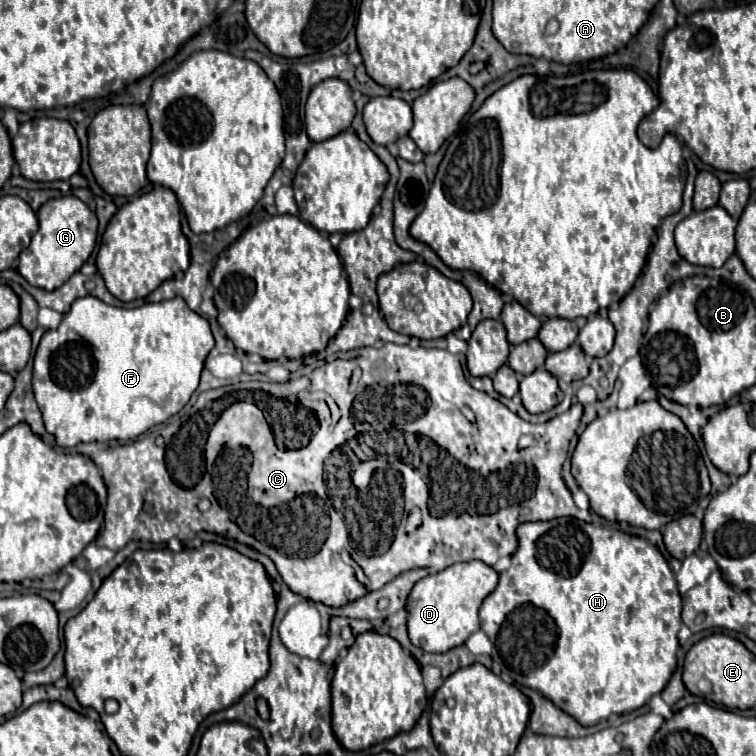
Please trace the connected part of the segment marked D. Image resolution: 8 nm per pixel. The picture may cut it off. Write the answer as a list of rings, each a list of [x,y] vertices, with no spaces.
[[[484,561],[454,563],[434,575],[420,579],[410,591],[406,603],[410,641],[428,653],[444,653],[462,645],[474,631],[480,629],[480,603],[496,589],[496,585],[498,573]]]

